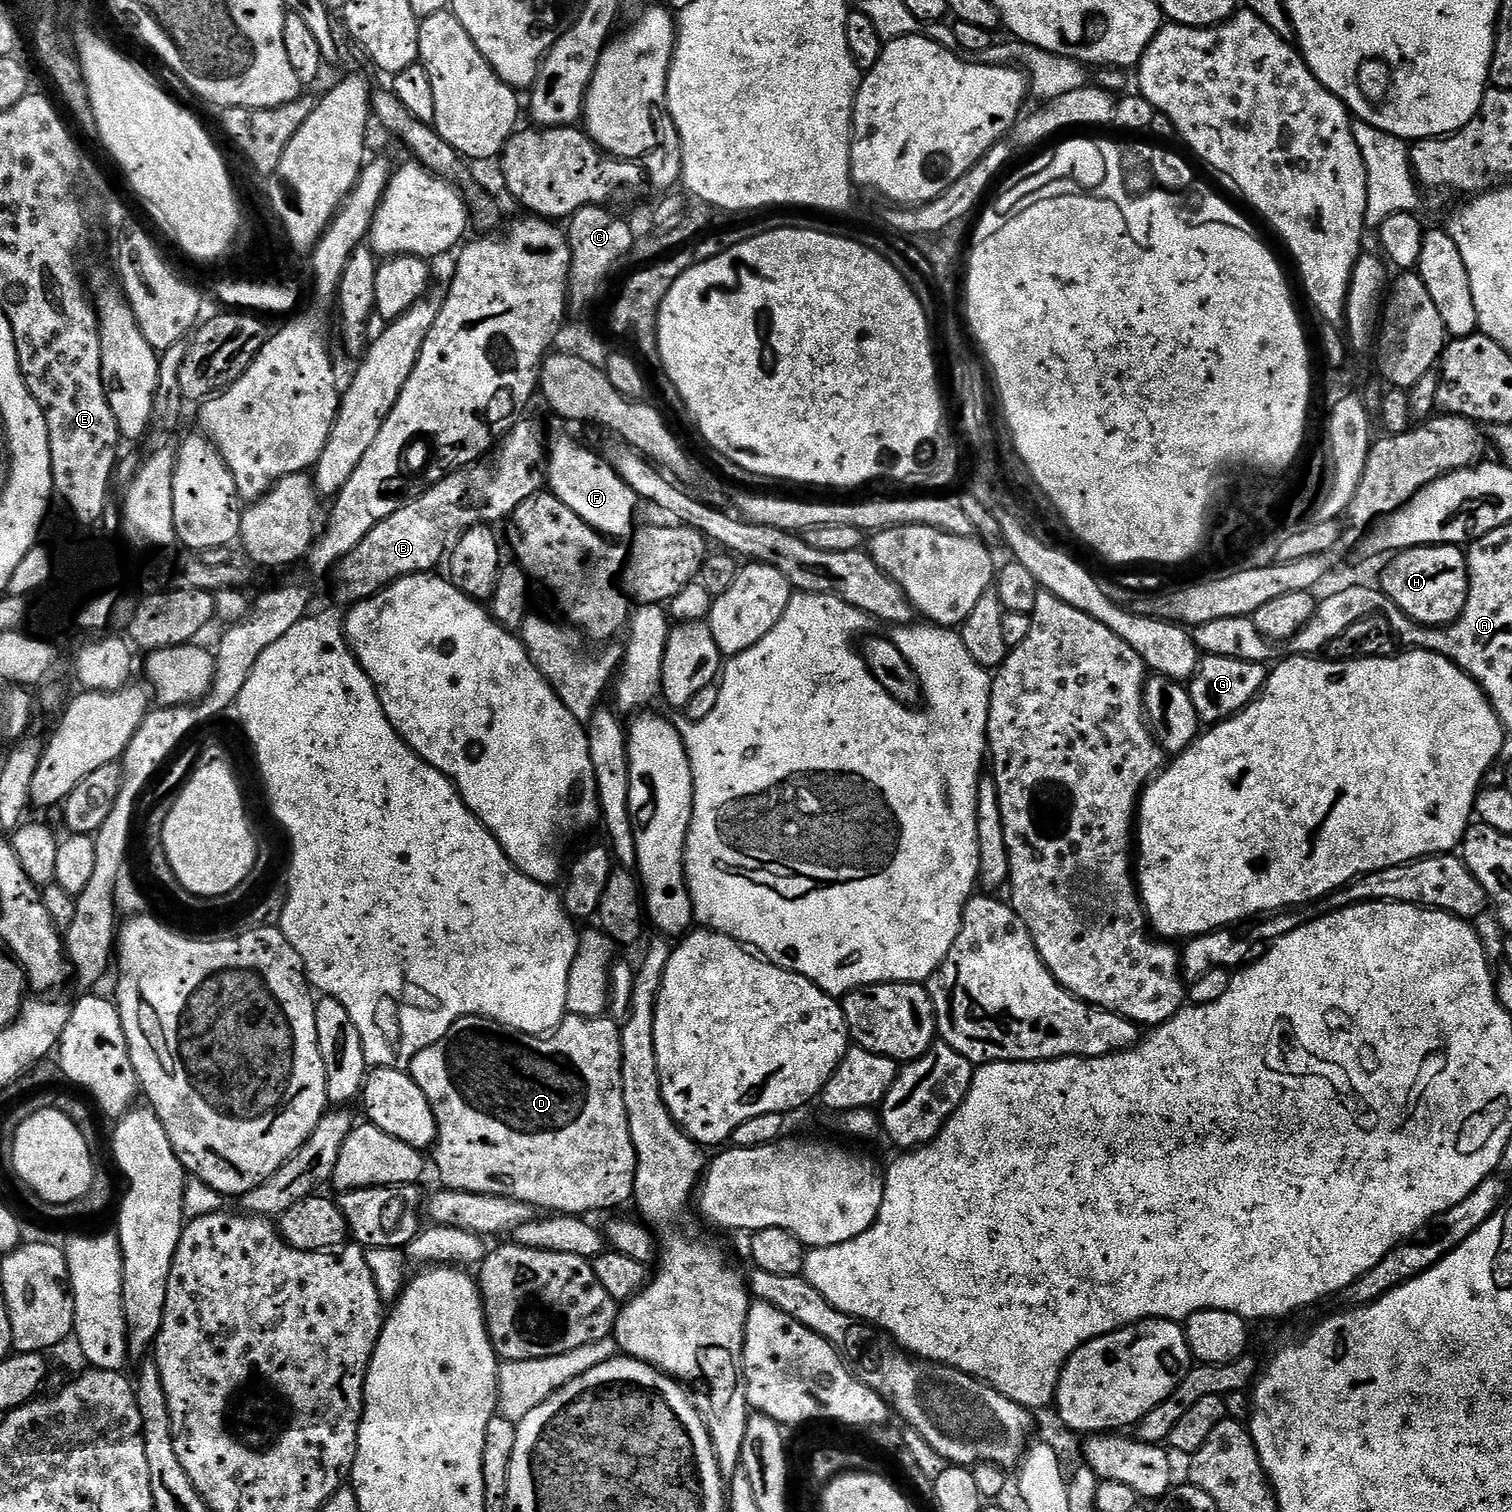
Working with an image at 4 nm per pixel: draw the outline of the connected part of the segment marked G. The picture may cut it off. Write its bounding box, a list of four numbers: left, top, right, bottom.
[1186,655,1269,726]

